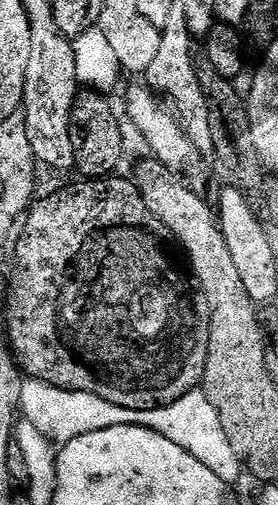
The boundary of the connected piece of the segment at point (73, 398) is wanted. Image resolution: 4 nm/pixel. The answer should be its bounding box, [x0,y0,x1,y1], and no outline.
[20,378,243,485]

